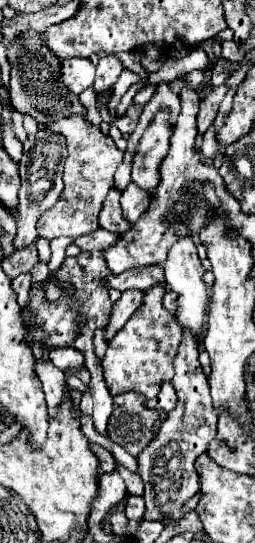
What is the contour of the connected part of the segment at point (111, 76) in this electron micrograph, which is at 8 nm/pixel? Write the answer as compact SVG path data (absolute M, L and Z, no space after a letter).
M113 55L101 57L99 63L97 63L97 79L95 79L93 89L103 91L103 89L113 87L121 71L123 71L123 65L121 65L121 61L117 57L113 57Z

